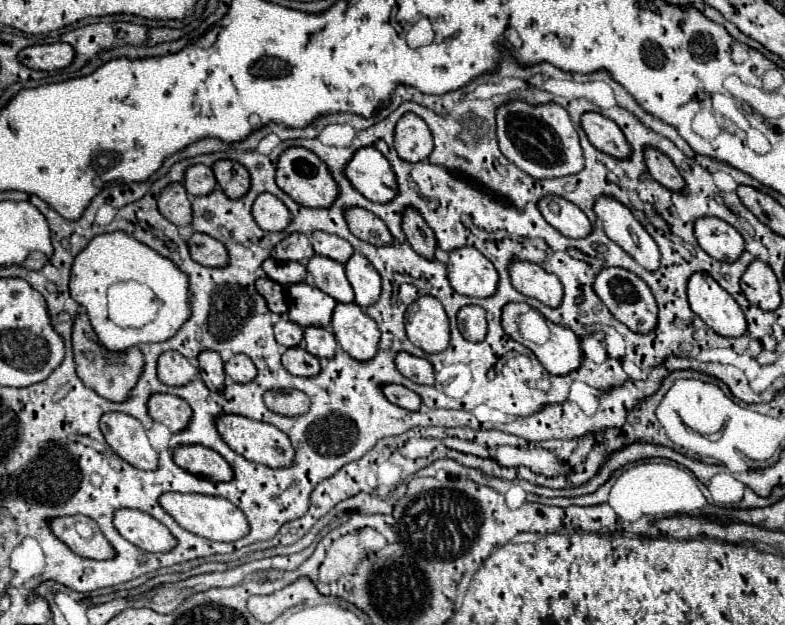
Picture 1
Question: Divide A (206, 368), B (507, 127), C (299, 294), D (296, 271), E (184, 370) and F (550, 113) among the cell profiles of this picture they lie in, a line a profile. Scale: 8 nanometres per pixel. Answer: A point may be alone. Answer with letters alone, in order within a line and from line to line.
A
B F
C
D
E

